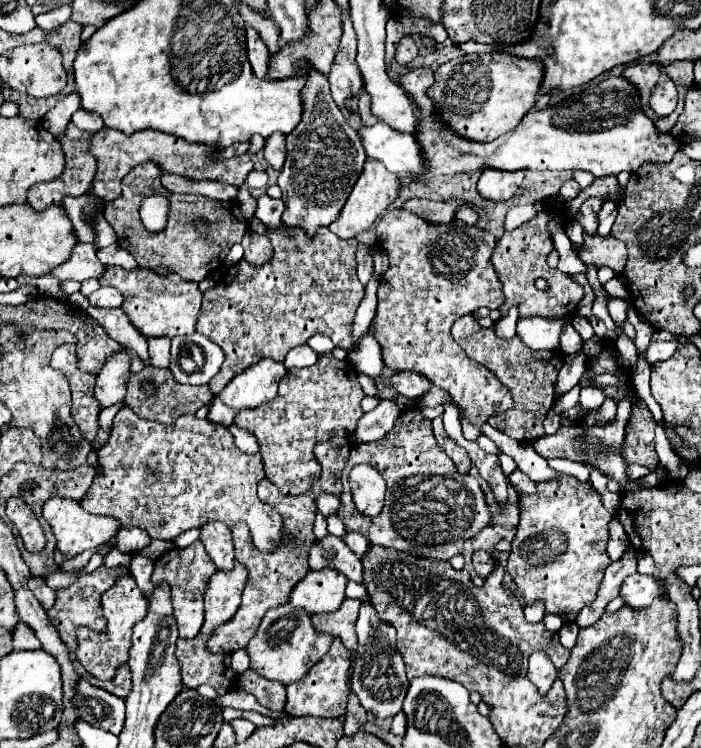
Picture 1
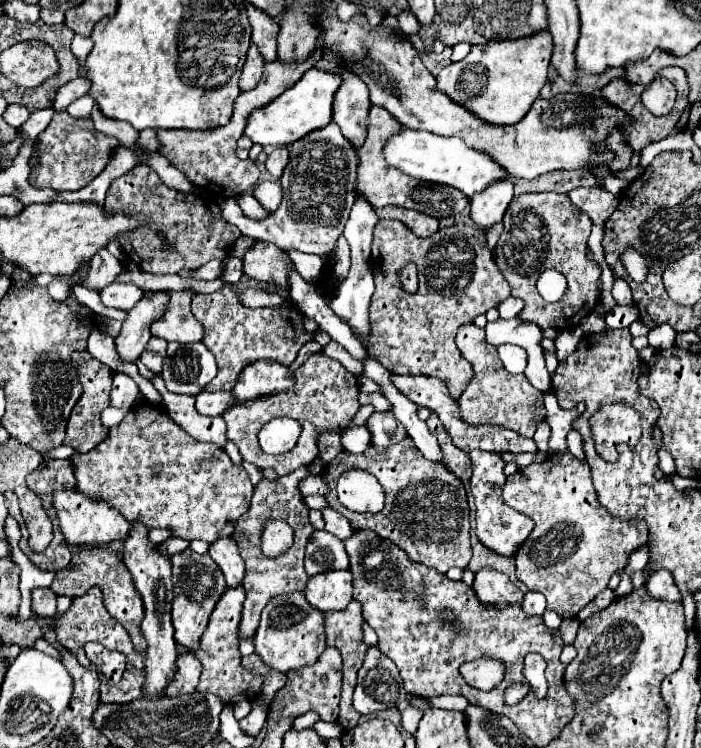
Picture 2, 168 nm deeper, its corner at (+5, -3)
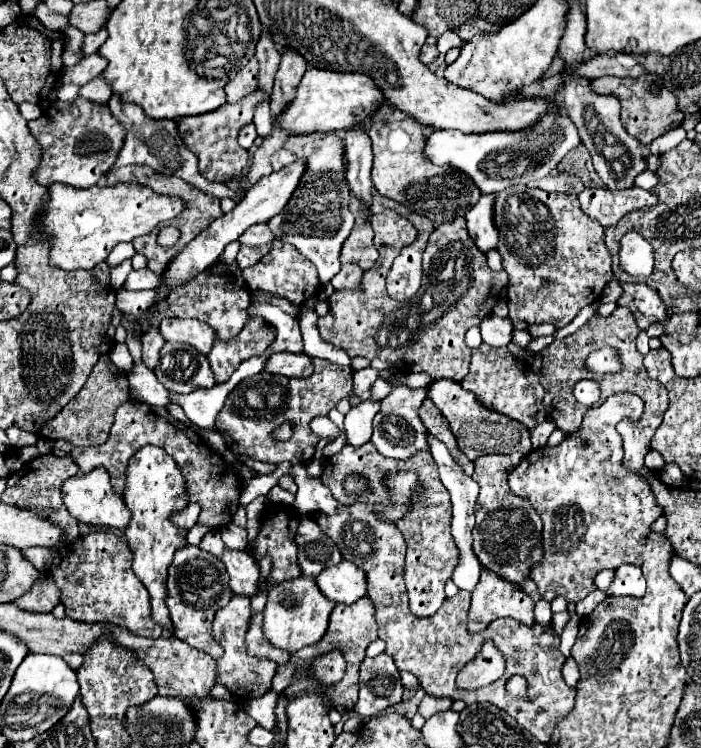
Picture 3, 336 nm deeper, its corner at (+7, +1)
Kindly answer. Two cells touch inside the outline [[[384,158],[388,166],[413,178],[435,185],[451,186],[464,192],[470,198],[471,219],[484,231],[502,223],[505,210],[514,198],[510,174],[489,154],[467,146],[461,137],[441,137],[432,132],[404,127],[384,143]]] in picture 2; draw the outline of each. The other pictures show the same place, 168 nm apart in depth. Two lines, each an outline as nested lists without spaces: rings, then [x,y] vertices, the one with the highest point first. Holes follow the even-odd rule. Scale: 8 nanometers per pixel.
[[[405,127],[384,143],[384,158],[388,166],[413,178],[435,185],[451,186],[464,192],[470,199],[479,191],[486,190],[492,183],[511,178],[494,158],[467,146],[461,137],[441,137],[432,132]]]
[[[511,178],[494,182],[486,190],[471,197],[470,217],[477,227],[487,231],[491,226],[502,223],[505,210],[513,198],[514,185]]]

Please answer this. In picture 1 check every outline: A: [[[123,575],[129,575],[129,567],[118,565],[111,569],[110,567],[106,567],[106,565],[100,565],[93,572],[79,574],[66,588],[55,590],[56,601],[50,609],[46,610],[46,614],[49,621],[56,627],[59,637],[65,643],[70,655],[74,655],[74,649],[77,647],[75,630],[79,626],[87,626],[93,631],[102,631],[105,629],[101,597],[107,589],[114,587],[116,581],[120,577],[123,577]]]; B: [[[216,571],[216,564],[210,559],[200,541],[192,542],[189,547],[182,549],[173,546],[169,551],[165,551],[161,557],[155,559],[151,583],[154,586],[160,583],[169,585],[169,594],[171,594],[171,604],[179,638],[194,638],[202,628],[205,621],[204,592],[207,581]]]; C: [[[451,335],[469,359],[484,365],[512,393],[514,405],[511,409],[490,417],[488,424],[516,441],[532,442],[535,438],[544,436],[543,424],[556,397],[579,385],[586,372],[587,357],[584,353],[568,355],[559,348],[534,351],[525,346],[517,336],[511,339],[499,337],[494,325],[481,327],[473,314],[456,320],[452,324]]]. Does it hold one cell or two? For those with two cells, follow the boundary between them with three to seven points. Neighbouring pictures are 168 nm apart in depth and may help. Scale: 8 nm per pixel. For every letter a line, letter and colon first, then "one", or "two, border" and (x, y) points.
A: one
B: one
C: two, border (565, 354), (563, 364), (558, 371), (557, 379), (554, 383), (553, 391), (556, 396)

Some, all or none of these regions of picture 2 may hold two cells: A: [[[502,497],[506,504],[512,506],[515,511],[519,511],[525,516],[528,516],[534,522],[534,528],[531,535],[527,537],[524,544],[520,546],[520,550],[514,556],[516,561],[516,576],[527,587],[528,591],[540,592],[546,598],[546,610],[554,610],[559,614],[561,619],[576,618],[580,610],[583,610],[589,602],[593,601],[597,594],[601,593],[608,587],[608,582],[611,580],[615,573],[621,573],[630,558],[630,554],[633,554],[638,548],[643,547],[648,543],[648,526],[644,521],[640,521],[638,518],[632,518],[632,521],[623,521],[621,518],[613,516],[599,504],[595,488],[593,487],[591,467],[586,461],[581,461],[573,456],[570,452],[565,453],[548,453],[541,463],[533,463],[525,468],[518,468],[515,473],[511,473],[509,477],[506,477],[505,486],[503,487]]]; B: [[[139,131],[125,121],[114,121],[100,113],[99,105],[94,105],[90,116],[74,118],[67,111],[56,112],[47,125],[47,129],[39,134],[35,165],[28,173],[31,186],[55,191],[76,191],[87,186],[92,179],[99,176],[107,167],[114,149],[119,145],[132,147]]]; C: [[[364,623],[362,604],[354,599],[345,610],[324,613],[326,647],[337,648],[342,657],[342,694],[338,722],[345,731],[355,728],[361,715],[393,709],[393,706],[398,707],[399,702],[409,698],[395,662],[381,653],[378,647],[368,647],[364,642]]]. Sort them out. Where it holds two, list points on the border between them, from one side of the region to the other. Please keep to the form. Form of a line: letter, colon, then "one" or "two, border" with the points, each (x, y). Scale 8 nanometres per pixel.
A: one
B: two, border (90, 116), (93, 126), (99, 132), (112, 136), (120, 144)
C: two, border (368, 647), (358, 669), (351, 696), (352, 705), (362, 714)

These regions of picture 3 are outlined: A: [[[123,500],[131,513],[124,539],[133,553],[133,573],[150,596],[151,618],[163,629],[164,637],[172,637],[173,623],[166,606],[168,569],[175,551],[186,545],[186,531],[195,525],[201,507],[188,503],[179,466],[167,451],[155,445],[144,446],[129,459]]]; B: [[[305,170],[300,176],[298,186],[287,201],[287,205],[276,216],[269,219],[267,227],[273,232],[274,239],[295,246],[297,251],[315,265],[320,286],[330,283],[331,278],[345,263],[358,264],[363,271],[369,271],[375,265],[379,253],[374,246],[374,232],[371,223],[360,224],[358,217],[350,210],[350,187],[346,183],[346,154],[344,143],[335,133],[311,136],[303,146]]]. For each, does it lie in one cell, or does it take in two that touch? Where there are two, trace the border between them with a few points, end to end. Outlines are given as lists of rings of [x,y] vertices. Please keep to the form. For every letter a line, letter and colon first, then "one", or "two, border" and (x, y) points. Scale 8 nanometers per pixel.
A: two, border (188, 504), (176, 510), (169, 517), (173, 524), (185, 531)
B: two, border (357, 220), (340, 247), (338, 259), (342, 263)

